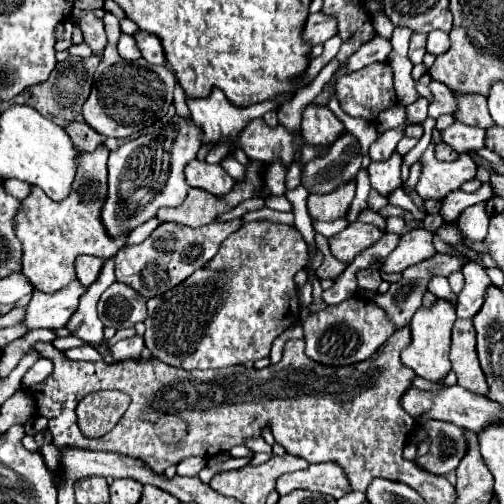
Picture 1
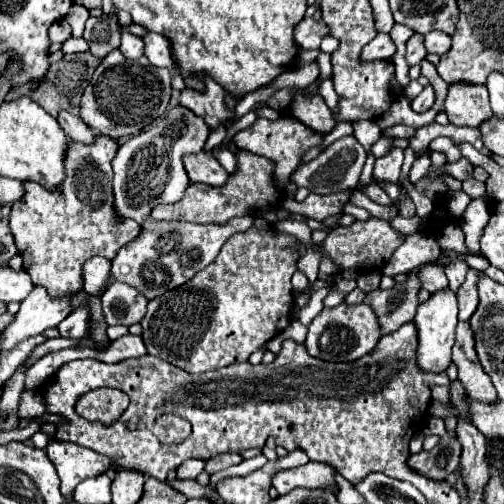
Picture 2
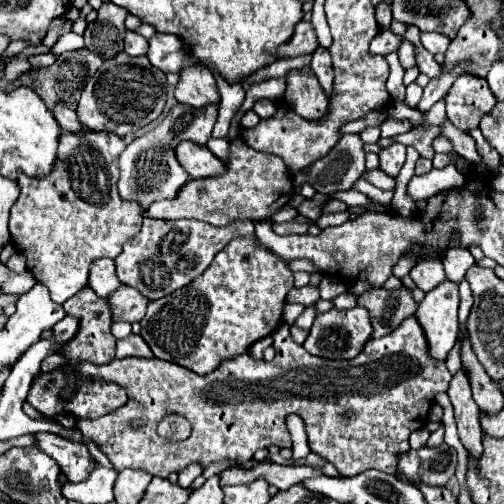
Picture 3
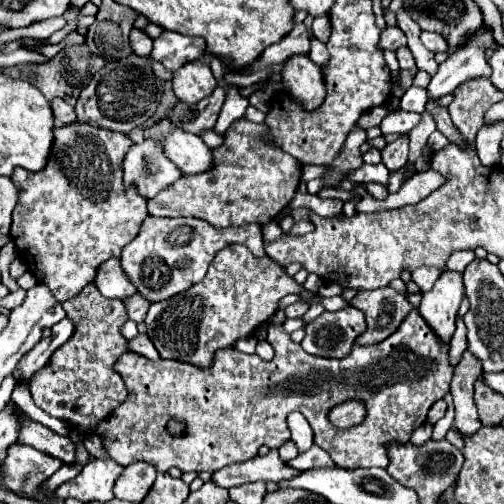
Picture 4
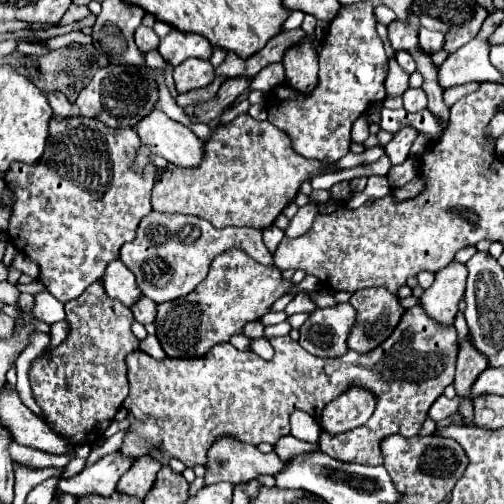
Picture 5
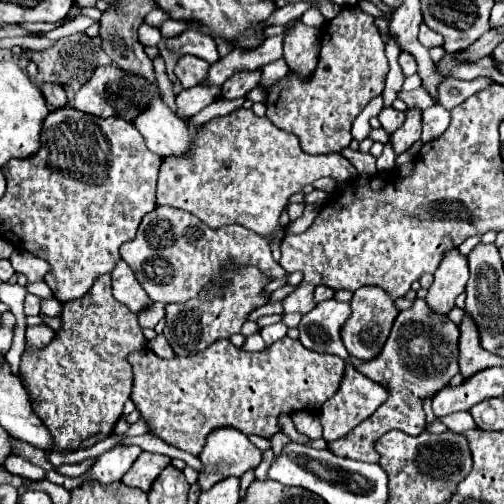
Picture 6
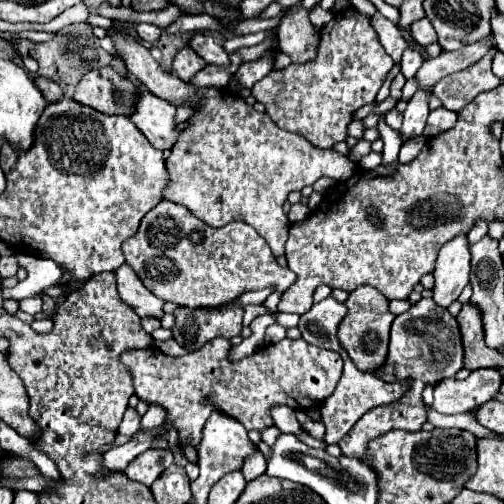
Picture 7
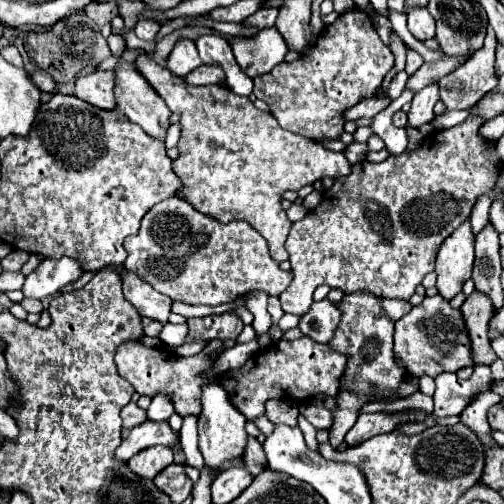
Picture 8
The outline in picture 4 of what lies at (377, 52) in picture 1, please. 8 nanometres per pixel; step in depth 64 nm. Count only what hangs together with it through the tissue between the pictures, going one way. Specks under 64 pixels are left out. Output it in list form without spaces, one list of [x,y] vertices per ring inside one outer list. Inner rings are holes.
[[[388,26],[380,36],[380,48],[382,50],[398,50],[406,44],[408,44],[406,34],[398,26]]]

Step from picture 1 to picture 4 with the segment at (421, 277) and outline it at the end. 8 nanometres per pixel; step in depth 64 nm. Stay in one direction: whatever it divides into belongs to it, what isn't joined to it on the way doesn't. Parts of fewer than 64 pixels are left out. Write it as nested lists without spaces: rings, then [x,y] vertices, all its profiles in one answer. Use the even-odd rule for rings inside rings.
[[[376,288],[368,292],[358,292],[352,300],[352,306],[364,312],[366,330],[356,338],[356,346],[372,346],[396,332],[398,324],[412,310],[404,294],[388,288]]]

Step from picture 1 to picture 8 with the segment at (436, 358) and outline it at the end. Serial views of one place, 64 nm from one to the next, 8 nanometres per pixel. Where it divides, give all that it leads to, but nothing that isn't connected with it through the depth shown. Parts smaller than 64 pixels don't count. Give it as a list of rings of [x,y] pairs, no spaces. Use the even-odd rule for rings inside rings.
[[[470,218],[458,226],[452,236],[444,240],[436,256],[436,274],[438,274],[438,290],[450,300],[456,296],[464,282],[472,276],[474,264],[474,232]]]

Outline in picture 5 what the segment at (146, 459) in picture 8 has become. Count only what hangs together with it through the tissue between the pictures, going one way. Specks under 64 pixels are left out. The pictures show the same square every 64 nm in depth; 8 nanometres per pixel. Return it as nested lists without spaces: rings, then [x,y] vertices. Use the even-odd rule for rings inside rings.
[[[140,456],[134,460],[132,468],[120,478],[116,490],[130,494],[130,496],[144,498],[148,494],[148,490],[152,488],[160,468],[162,468],[160,460],[156,460],[152,456]]]

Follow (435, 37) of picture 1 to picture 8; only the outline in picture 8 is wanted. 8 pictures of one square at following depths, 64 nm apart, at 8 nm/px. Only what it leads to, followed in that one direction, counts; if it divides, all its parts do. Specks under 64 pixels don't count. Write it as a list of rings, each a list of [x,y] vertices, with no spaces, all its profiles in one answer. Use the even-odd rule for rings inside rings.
[[[412,6],[408,10],[408,30],[414,34],[418,40],[428,40],[434,38],[436,32],[436,20],[430,16],[426,6]]]

